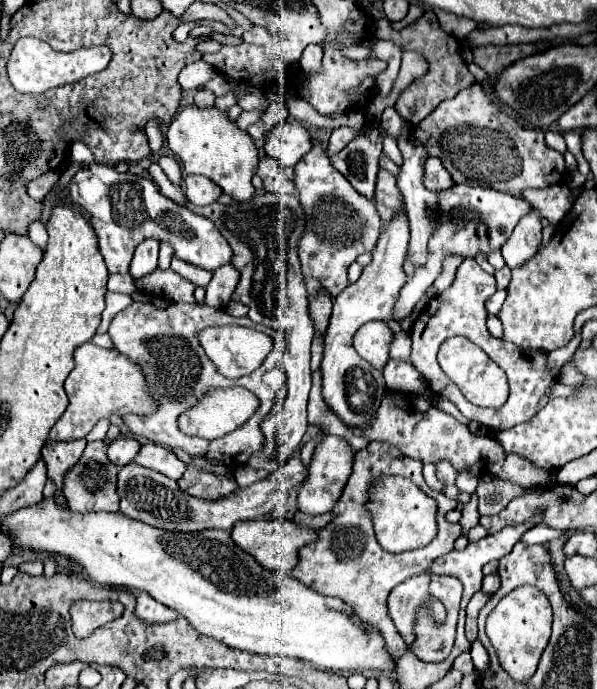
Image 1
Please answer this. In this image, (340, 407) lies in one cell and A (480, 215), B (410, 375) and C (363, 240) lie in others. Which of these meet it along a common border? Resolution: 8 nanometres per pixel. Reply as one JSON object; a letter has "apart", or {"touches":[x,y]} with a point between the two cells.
{"A":{"touches":[397,300]},"B":{"touches":[384,379]},"C":{"touches":[378,237]}}

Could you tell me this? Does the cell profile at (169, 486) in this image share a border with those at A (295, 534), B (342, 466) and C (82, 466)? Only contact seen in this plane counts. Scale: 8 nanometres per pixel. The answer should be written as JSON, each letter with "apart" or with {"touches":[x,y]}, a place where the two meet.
{"A":{"touches":[245,519]},"B":{"touches":[305,477]},"C":{"touches":[117,491]}}

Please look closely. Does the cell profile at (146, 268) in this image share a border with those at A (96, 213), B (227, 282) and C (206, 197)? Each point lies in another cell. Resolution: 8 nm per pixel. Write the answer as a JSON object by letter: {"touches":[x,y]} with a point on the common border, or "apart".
{"A":{"touches":[137,247]},"B":"apart","C":"apart"}

